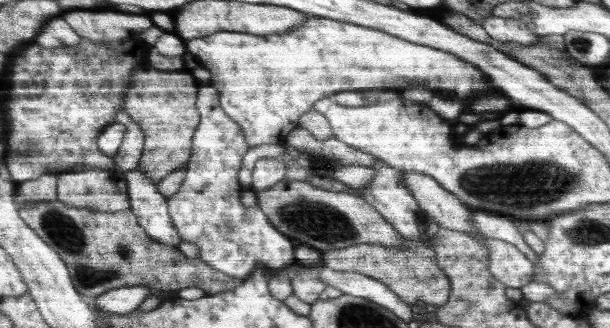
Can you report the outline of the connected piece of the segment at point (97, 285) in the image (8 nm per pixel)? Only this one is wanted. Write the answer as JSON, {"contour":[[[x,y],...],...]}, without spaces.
{"contour":[[[47,173],[41,179],[22,182],[19,184],[16,200],[20,203],[21,215],[30,226],[36,230],[45,241],[56,249],[64,262],[69,266],[72,280],[76,282],[77,289],[89,300],[100,296],[102,293],[121,287],[145,285],[149,289],[172,290],[174,293],[187,287],[199,287],[206,295],[225,291],[233,291],[243,283],[243,279],[231,277],[221,270],[215,270],[205,261],[188,258],[179,249],[161,245],[153,241],[145,229],[139,225],[137,216],[130,209],[107,213],[91,209],[77,209],[68,205],[59,198],[60,175]]]}

